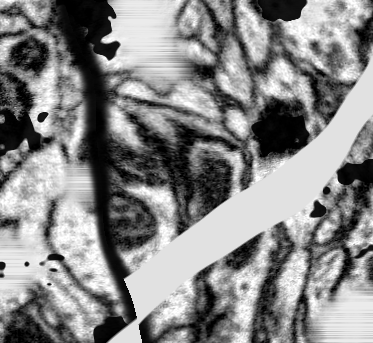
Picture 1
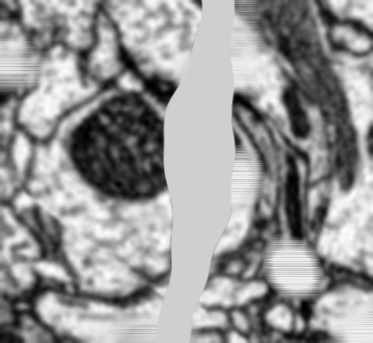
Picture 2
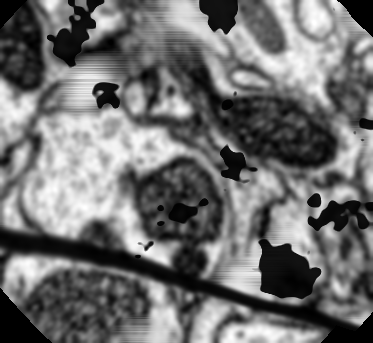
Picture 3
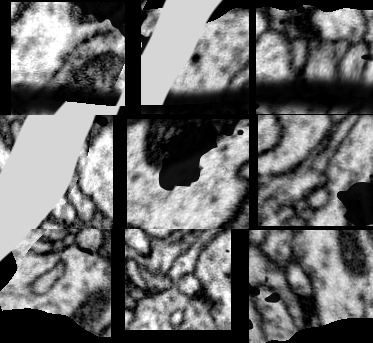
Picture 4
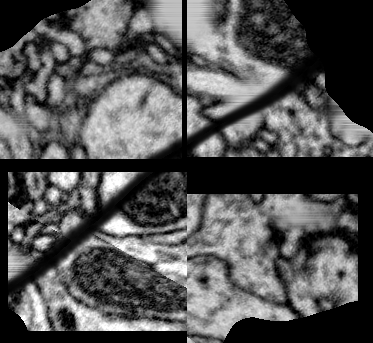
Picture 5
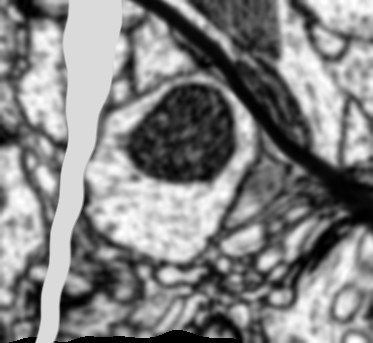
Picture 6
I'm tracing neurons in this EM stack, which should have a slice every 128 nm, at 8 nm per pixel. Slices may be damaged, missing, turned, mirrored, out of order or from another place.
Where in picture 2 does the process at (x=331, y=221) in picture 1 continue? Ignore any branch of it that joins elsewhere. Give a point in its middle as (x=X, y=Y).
(x=315, y=197)

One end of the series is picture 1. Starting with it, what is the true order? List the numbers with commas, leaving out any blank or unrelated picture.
1, 3, 2, 6, 5, 4

